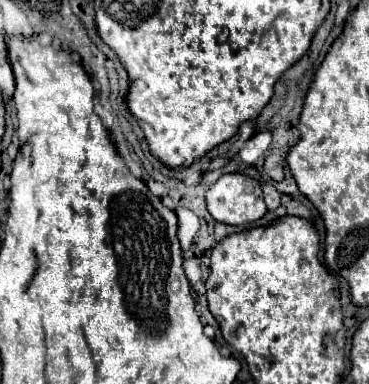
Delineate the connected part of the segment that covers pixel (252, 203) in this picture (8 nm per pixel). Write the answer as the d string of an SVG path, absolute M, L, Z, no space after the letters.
M242 173L222 175L208 189L206 203L210 215L226 225L246 225L268 211L260 183Z

